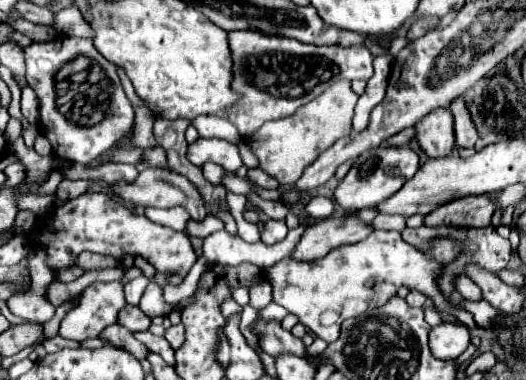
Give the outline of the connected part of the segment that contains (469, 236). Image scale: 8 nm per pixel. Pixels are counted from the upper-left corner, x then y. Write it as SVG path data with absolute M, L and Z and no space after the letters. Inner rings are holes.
M440 226L436 228L430 227L417 227L417 229L405 229L403 233L403 239L411 245L417 245L419 249L423 251L429 251L429 241L434 237L450 237L455 241L461 241L463 243L463 249L459 251L457 259L447 263L447 267L443 267L441 275L439 275L439 287L441 287L441 293L445 297L449 297L453 293L453 277L455 275L461 275L463 273L463 267L469 265L469 263L475 263L475 265L481 265L483 269L491 271L491 273L499 273L501 269L505 269L507 265L507 259L509 259L509 241L505 237L499 237L499 233L495 231L495 227L483 227L483 229L457 229L453 227ZM423 230L423 231L422 231Z

